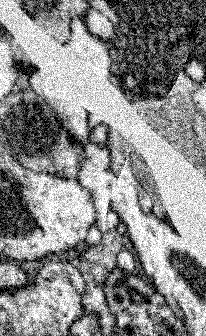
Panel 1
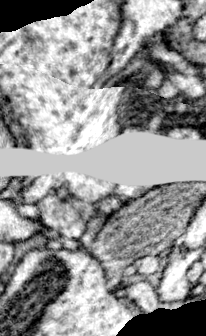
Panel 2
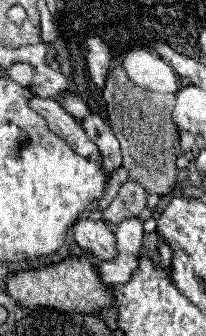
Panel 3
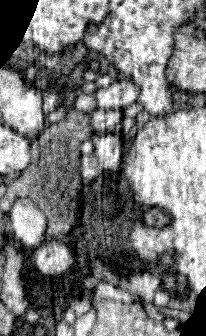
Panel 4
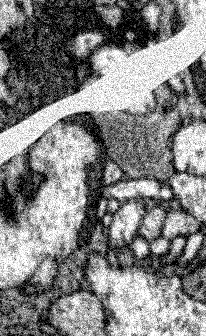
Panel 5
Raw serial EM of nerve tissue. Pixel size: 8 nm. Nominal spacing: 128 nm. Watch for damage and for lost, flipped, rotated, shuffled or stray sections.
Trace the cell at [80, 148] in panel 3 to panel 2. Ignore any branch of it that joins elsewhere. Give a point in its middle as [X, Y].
[148, 13]

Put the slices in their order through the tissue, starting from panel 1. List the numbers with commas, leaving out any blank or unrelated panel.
1, 2, 3, 4, 5

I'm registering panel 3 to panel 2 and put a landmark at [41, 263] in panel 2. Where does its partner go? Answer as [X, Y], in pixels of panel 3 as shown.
[160, 245]

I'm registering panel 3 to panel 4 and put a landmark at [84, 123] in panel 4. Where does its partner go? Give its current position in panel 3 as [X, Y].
[144, 181]

